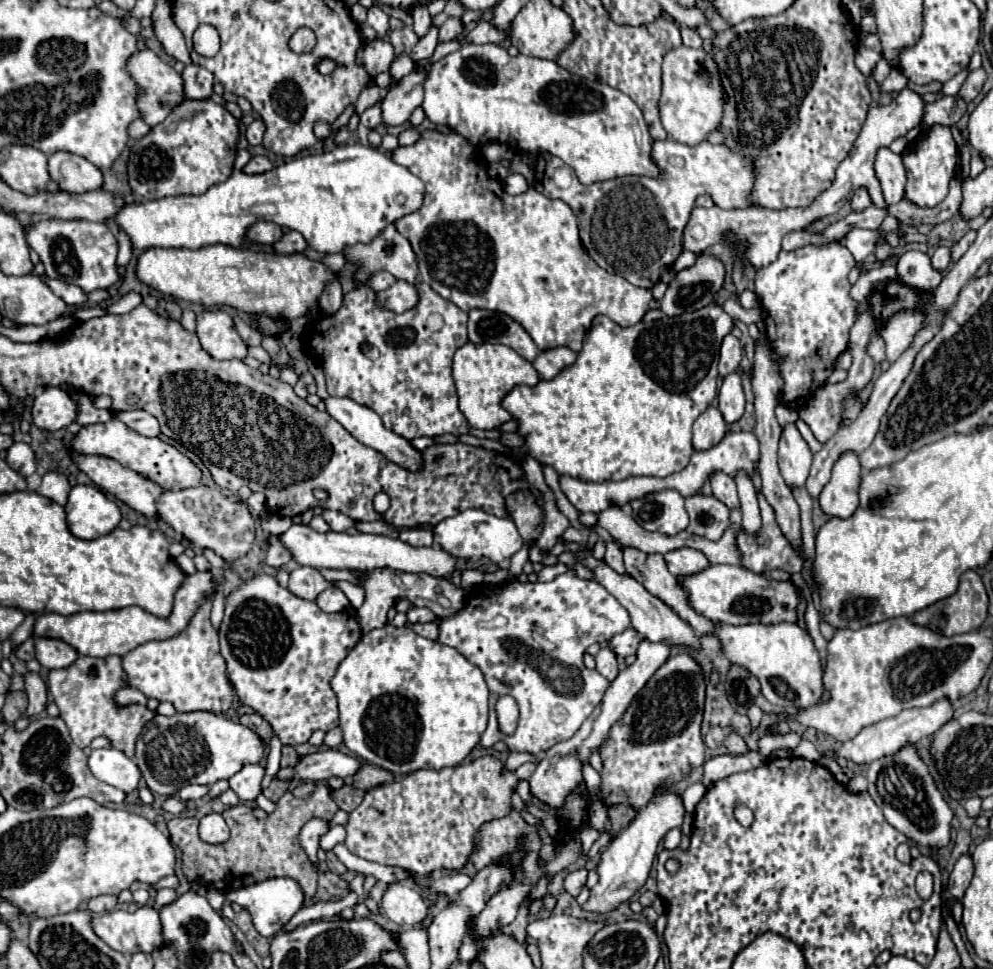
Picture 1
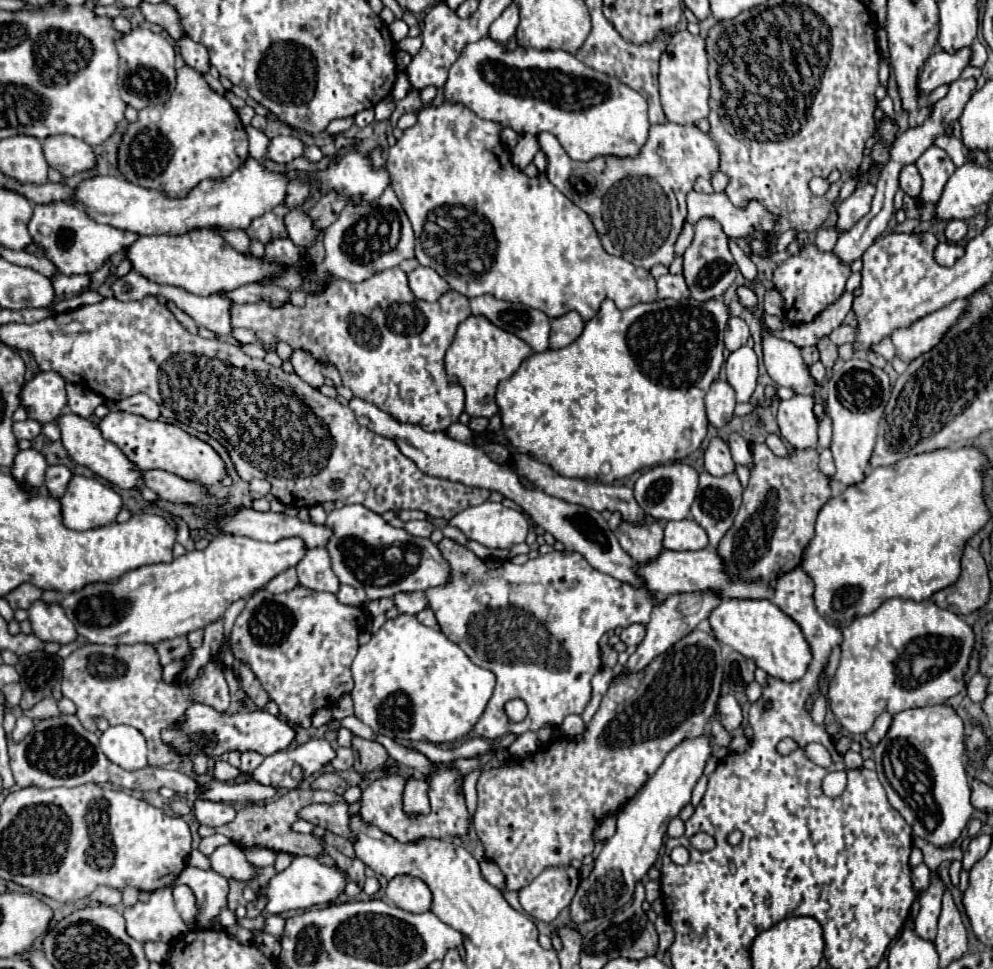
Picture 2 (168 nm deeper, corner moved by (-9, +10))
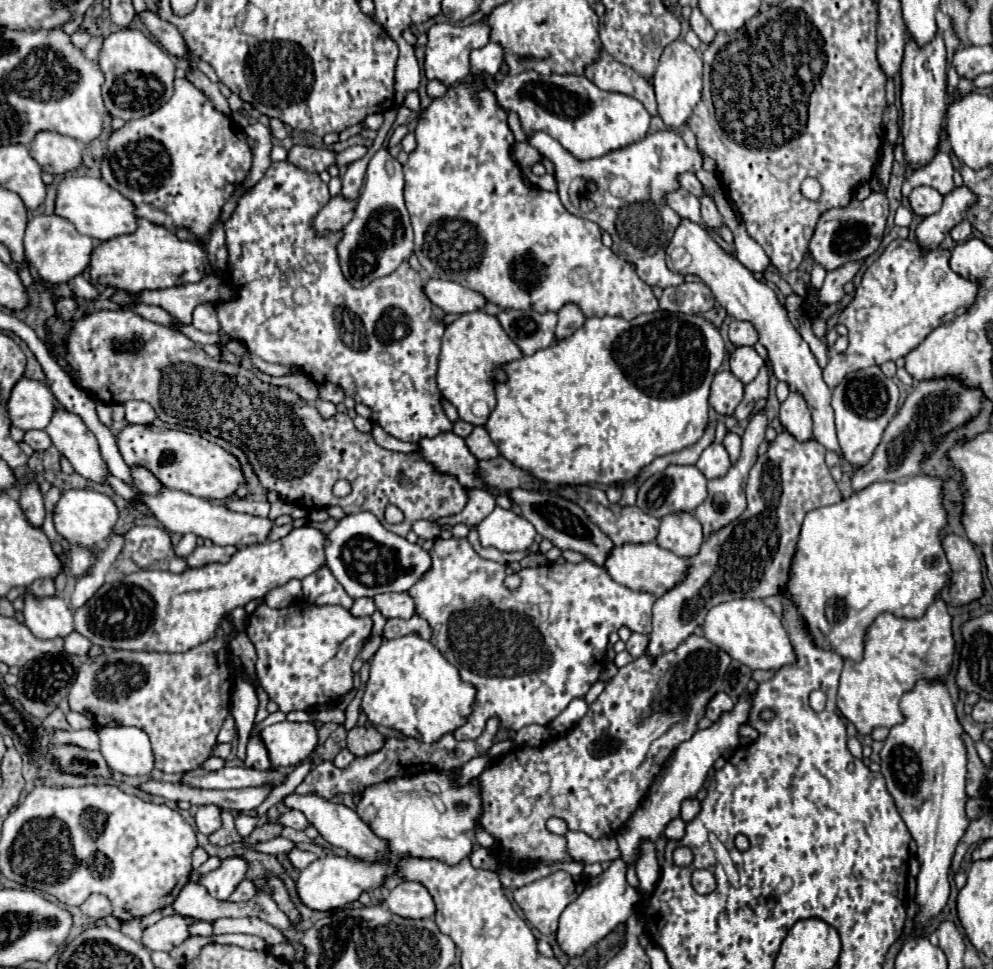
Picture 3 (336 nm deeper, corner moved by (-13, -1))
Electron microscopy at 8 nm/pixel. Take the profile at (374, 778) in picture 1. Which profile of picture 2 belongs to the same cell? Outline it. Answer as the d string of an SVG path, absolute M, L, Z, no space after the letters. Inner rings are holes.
M358 735L352 737L352 751L354 751L354 769L360 773L370 773L388 761L386 749L378 741L368 741Z

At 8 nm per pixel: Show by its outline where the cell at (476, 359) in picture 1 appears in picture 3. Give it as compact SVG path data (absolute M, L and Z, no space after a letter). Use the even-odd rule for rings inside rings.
M484 312L462 314L456 322L446 326L446 332L442 338L442 352L438 362L438 388L442 396L458 410L464 422L470 422L472 426L484 426L486 420L476 418L470 406L476 400L484 400L488 402L490 408L494 408L496 406L494 386L508 378L504 372L504 366L512 360L520 360L522 356L524 354L502 330L496 316L488 316Z

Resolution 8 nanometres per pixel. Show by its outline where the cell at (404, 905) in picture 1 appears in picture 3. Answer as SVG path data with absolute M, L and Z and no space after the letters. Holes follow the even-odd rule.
M400 882L384 900L386 908L402 918L432 918L436 908L428 890L418 882Z

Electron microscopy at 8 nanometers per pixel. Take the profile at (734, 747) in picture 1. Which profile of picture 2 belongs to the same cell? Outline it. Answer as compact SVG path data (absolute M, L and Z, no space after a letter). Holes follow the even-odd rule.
M720 695L716 701L716 711L720 715L720 721L728 731L734 731L742 723L742 709L734 695Z

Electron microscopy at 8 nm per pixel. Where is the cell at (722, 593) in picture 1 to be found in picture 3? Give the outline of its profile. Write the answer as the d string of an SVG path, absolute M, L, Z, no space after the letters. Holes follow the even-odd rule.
M654 542L624 544L624 546L612 550L604 568L612 576L612 580L616 580L618 584L628 586L630 590L648 592L648 594L654 594L660 598L660 596L664 596L664 592L668 592L668 588L674 588L676 584L680 584L680 580L684 580L684 572L688 572L688 560L676 556L670 550L660 548Z

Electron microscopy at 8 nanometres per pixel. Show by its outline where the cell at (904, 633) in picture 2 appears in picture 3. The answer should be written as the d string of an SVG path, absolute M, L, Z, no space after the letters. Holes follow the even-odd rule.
M936 598L926 614L918 620L900 618L890 612L880 614L864 634L862 660L846 660L838 688L838 710L852 722L860 736L870 736L878 726L892 728L904 722L900 712L902 694L910 692L918 680L946 682L954 662L952 618L946 604Z

